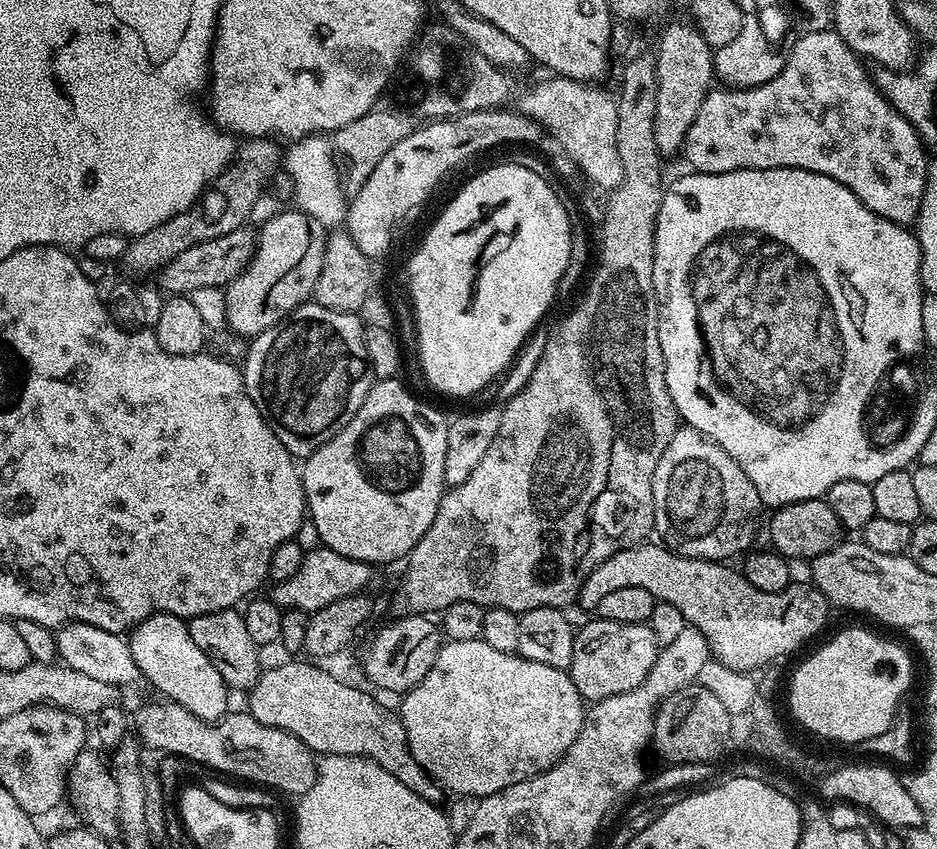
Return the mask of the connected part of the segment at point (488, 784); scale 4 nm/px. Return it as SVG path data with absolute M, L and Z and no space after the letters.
M483 639L467 640L466 642L448 640L441 643L438 658L434 658L434 666L430 666L430 674L426 674L426 678L422 678L422 682L418 686L403 693L401 700L404 701L401 702L400 708L398 707L398 715L404 724L408 749L414 754L418 766L425 768L440 783L441 788L449 793L457 792L460 796L476 796L475 798L483 798L500 792L506 786L514 786L514 782L529 780L530 777L538 775L539 772L550 770L559 760L563 760L564 752L570 750L570 746L582 730L586 711L586 701L575 689L574 682L565 669L542 666L542 662L530 662L511 652L496 650L494 646L488 645Z

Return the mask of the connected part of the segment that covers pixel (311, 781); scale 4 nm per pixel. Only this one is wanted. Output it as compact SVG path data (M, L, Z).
M171 702L159 708L156 704L148 704L134 712L134 732L145 749L157 748L160 754L171 754L193 760L201 766L213 768L216 772L229 772L230 775L240 775L244 780L253 780L256 784L265 784L268 788L277 788L280 792L289 792L293 798L307 794L310 786L316 784L317 757L294 734L278 730L274 726L262 726L258 718L254 718L246 710L229 711L219 720L203 720L190 710Z

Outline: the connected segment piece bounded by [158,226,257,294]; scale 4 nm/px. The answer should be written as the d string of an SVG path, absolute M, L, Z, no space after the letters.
M248 226L240 227L224 237L198 242L185 250L173 261L167 262L158 272L159 287L168 294L189 294L199 287L223 289L228 281L238 278L242 270L248 267L256 246L257 233Z

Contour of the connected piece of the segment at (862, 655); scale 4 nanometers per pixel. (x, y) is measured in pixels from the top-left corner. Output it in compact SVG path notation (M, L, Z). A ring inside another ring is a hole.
M848 628L838 633L833 640L826 641L809 660L797 666L788 684L788 708L806 731L824 740L863 745L892 725L902 704L900 699L907 694L911 684L912 660L902 645L892 640L883 640L864 628Z

